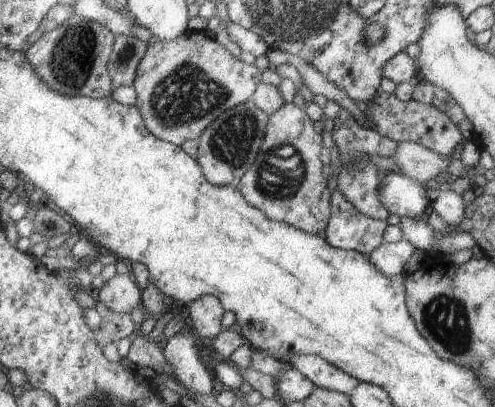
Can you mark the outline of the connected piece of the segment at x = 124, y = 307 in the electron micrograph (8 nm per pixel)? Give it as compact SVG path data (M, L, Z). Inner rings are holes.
M129 272L117 274L95 293L95 297L114 312L130 314L135 308L143 306L143 292Z

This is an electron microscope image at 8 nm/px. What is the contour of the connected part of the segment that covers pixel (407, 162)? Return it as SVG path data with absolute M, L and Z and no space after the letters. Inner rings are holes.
M399 143L397 155L393 157L403 174L423 184L446 172L452 158L442 156L418 143Z

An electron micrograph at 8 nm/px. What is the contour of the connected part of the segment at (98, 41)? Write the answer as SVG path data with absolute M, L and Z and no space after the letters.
M72 14L63 24L57 26L31 45L25 52L30 64L37 70L39 77L57 93L70 96L101 99L111 97L114 91L114 81L109 71L110 57L114 50L116 35L100 23Z

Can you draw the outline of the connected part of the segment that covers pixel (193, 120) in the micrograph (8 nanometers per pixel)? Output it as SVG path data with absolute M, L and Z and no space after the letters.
M188 31L173 41L165 41L153 36L149 42L146 56L138 67L138 76L134 81L137 95L135 105L141 110L147 129L160 140L182 147L187 140L197 139L205 128L224 113L252 100L261 83L261 70L254 64L245 64L233 56L223 44L219 44L213 35L201 31Z

